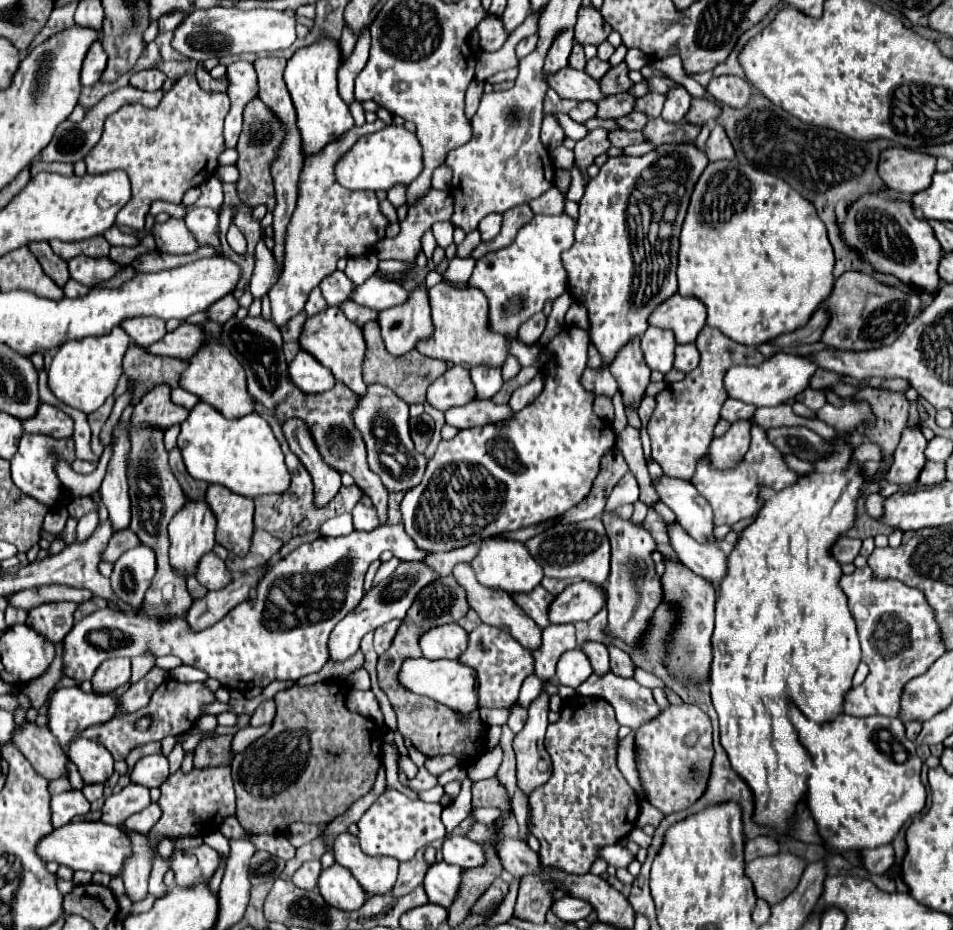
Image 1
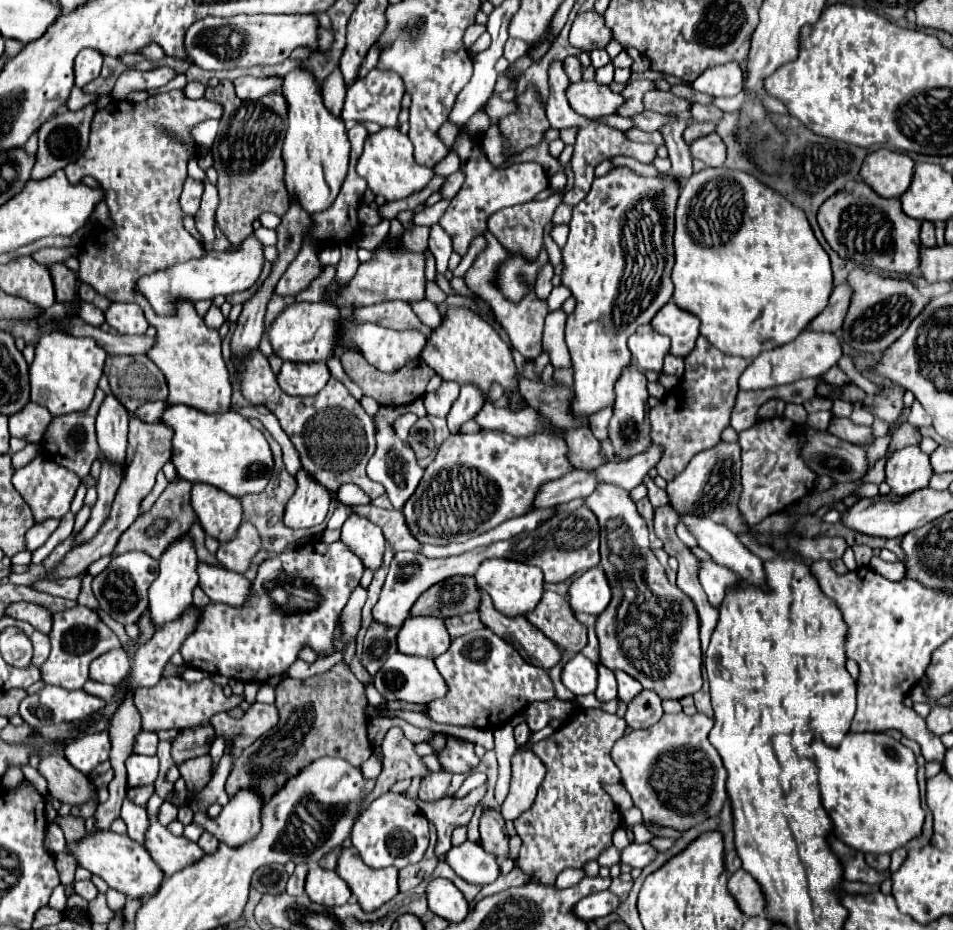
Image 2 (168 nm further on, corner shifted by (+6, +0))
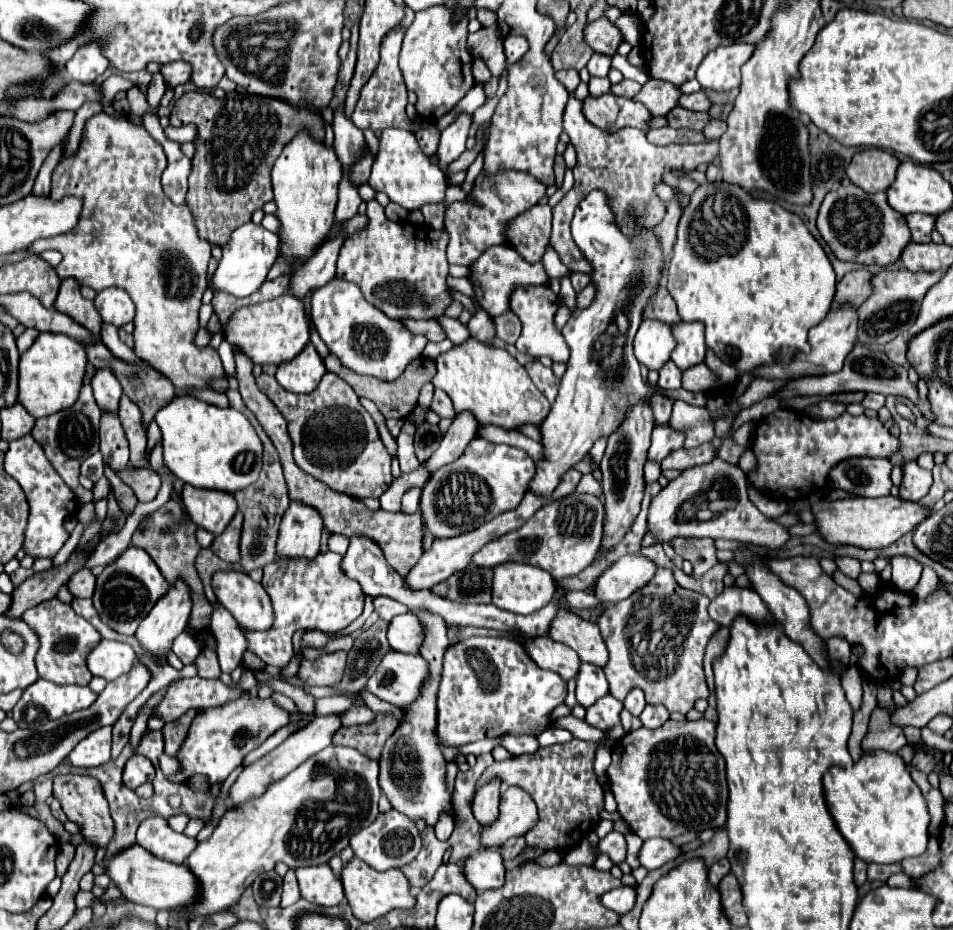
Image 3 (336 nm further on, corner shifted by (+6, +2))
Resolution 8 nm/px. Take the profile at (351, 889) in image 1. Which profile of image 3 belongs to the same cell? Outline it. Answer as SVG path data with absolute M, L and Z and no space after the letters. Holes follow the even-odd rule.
M327 864L297 868L295 872L305 900L319 906L337 906L345 898L341 878Z

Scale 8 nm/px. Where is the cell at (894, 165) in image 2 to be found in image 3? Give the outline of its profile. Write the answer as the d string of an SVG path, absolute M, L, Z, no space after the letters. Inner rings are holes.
M867 148L853 156L847 176L865 192L885 192L895 182L899 164L901 162L891 152L881 148Z

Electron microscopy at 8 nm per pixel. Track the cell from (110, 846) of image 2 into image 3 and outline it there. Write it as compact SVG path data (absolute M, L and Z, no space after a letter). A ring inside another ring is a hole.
M139 844L127 846L109 856L105 862L105 874L127 900L151 906L155 910L173 910L181 904L189 904L189 900L197 896L197 880L193 880L193 874L189 874L187 866L157 860L157 856L153 856Z

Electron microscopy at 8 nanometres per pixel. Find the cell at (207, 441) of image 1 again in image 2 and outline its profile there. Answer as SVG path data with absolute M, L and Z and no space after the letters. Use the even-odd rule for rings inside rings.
M175 404L165 410L161 422L173 430L171 462L183 480L211 484L235 498L265 490L273 474L271 450L263 432L253 428L241 414L207 414L185 404Z

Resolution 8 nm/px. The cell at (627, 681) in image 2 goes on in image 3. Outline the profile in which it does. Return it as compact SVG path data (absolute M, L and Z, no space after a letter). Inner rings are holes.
M633 688L633 690L629 690L629 694L627 694L627 698L623 700L623 704L625 704L625 708L633 714L633 716L639 716L641 712L643 712L643 708L645 708L645 694L643 692L639 692L639 688Z

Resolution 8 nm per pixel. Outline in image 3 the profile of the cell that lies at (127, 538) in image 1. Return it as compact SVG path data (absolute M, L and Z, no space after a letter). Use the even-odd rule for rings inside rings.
M169 500L165 506L161 506L153 514L149 514L147 520L143 520L141 530L137 530L131 538L131 546L143 548L155 560L155 564L159 566L159 570L163 572L167 582L173 582L177 576L185 576L185 582L191 588L191 600L193 600L191 618L193 618L193 624L205 624L205 620L211 618L211 604L205 598L201 580L195 572L195 556L199 552L199 544L195 540L195 530L197 530L197 526L193 522L183 520L183 512L181 512L179 504Z

